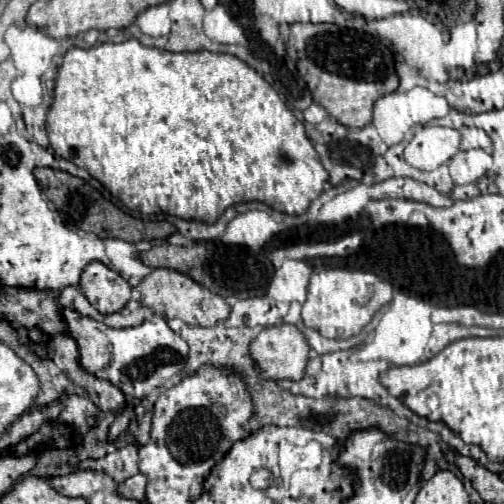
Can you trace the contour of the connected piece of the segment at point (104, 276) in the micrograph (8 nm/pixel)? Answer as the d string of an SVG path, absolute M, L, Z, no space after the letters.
M92 262L84 268L80 290L100 314L114 314L122 310L132 292L130 284L102 262Z

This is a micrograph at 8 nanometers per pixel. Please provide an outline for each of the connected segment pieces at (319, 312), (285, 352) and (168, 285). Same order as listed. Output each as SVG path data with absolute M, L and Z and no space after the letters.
M330 268L312 274L308 286L308 300L302 306L302 320L308 328L316 328L328 338L350 338L372 320L372 316L392 300L392 286L372 272Z
M276 324L272 328L264 328L256 340L252 340L250 348L250 356L258 366L260 376L264 376L264 380L300 380L304 376L304 368L308 364L308 342L304 338L304 334L292 326L292 324Z
M156 268L152 270L140 284L138 284L138 292L140 292L140 302L166 316L166 318L180 318L182 322L190 324L190 326L214 326L216 322L222 322L228 318L230 314L230 306L226 304L226 300L206 288L202 288L200 284L196 284L192 278L176 272L176 270L168 270L168 268Z

